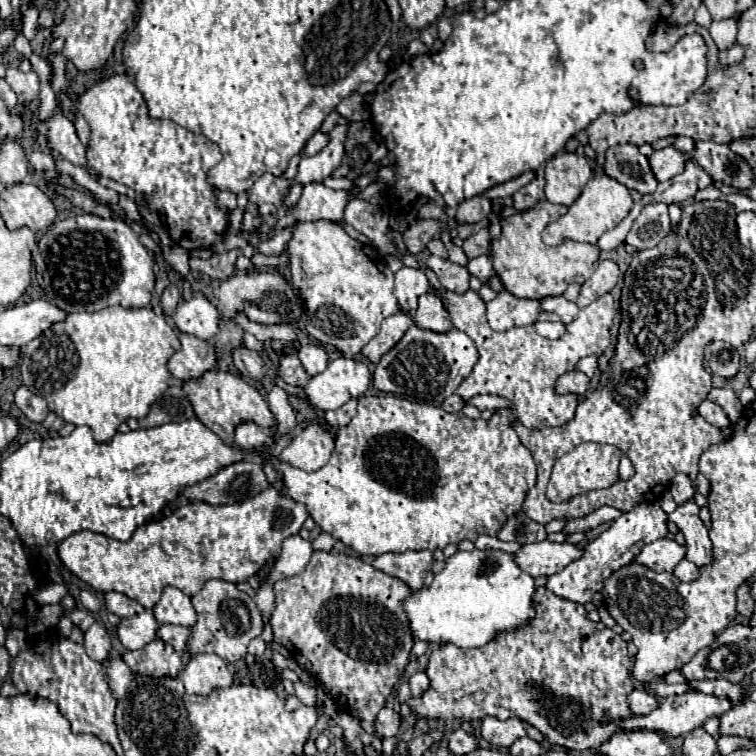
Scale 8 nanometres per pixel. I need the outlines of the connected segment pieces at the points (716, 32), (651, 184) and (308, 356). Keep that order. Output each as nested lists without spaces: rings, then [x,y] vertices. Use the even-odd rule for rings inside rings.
[[[735,19],[713,21],[709,32],[719,50],[731,47],[735,41],[735,35],[737,35],[737,21]]]
[[[617,145],[607,151],[605,173],[629,189],[639,191],[641,195],[651,195],[657,189],[657,179],[649,167],[645,155],[639,153],[635,145]]]
[[[315,343],[301,347],[299,349],[299,359],[301,359],[301,363],[303,363],[303,367],[307,369],[309,375],[317,375],[317,373],[325,371],[329,361],[331,361],[329,353],[321,345],[315,345]]]

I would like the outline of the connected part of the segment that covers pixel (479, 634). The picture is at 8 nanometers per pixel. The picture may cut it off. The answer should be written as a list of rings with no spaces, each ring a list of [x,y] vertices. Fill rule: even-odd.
[[[493,549],[457,551],[429,587],[405,601],[415,639],[429,643],[455,643],[471,649],[493,641],[499,633],[525,627],[535,617],[535,579],[519,569],[513,553]]]

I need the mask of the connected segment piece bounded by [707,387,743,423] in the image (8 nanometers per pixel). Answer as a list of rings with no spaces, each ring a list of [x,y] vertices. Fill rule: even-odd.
[[[729,387],[711,389],[709,395],[707,395],[707,399],[713,401],[713,403],[717,403],[727,413],[727,417],[731,419],[731,423],[735,423],[739,419],[743,405],[739,403],[739,395],[733,389],[729,389]]]

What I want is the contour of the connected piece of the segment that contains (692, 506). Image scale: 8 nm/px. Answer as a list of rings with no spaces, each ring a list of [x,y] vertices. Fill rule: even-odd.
[[[695,497],[677,505],[677,509],[669,515],[669,521],[673,521],[685,535],[687,541],[685,557],[695,565],[711,563],[711,539],[703,521],[699,519],[699,507],[695,503]]]

